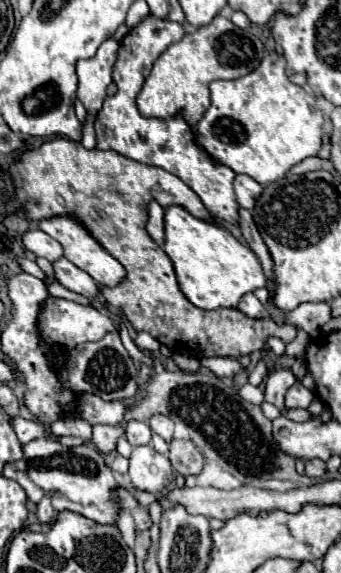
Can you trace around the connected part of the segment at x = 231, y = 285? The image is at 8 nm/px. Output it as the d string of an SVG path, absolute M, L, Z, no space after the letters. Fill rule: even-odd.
M176 205L164 211L164 229L164 251L174 265L180 291L198 309L234 309L244 293L266 287L266 277L254 251L240 243L226 229L208 221L200 221Z

